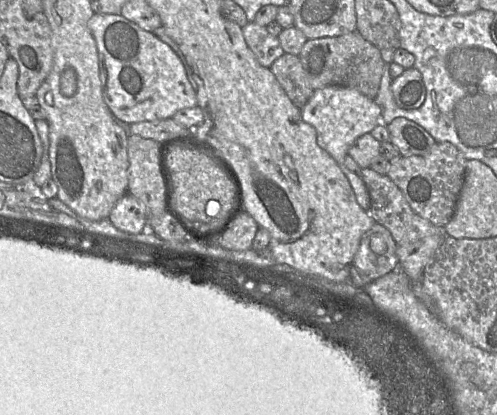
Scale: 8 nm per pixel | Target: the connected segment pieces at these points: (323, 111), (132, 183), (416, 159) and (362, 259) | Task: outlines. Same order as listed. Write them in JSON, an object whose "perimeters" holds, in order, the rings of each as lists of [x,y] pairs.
{"perimeters":[[[[327,86],[313,92],[307,104],[301,109],[301,115],[304,122],[316,129],[318,145],[338,163],[355,192],[357,202],[365,211],[369,212],[371,197],[367,186],[359,174],[346,167],[344,159],[356,139],[364,134],[371,133],[380,124],[382,109],[374,100],[356,89]]],[[[130,135],[128,160],[128,192],[144,206],[148,222],[148,217],[165,211],[166,189],[161,170],[161,144]]],[[[449,142],[437,143],[427,155],[399,156],[390,161],[388,176],[402,191],[415,213],[438,227],[445,227],[454,216],[458,199],[465,181],[467,159]]],[[[376,222],[361,238],[351,266],[352,283],[357,287],[365,287],[376,279],[401,269],[397,246],[391,232]]]]}

